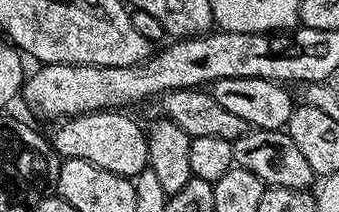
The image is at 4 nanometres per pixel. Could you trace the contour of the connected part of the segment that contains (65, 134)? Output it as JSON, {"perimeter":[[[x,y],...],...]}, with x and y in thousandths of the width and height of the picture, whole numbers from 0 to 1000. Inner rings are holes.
{"perimeter":[[[313,519],[218,547],[177,590],[183,604],[156,670],[156,698],[171,741],[198,755],[245,745],[304,802],[327,802],[327,821],[401,840],[440,792],[437,637],[428,604],[416,608],[369,538],[357,519]]]}

